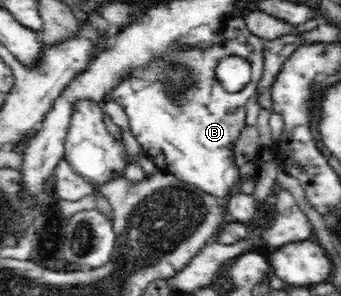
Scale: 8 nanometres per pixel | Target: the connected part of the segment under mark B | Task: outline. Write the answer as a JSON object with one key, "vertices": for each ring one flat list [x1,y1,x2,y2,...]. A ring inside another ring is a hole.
{"vertices":[[242,17,228,18,223,27,223,40,220,44,212,44,212,46,208,46,208,48,197,48,180,44,180,46,178,46,178,48,174,48,174,50,166,48,166,52,158,52,155,60,152,60,151,63,146,64,144,67,132,68,131,72,128,72,128,75,124,76,124,79,118,82,118,86,112,88,112,91,110,92,110,100,116,102,116,104,119,104,123,108,127,114,132,135,134,135,134,138,139,142,142,152,156,163,156,166,160,171,163,171,166,174,172,174,176,178,182,180,182,182,192,184,192,186,196,186,196,188,199,188,205,193,224,199,224,196,232,195,232,192,236,192,236,190,238,190,238,188,236,188,236,184,240,182,240,175,238,175,238,167,236,167,236,163,234,162,234,145,246,126,245,106,248,100,250,100,250,97,254,95,254,92,256,92,258,78,261,76,263,71,263,48,264,39,258,38,258,36,254,36,250,31,248,31,248,27,246,27,246,23,244,23,244,19],[227,56,239,56,246,59,251,64,252,77,250,82,248,82,242,90,238,90,238,92,228,92,222,86,222,83,218,80,215,73,216,67,220,64,220,60]]}

